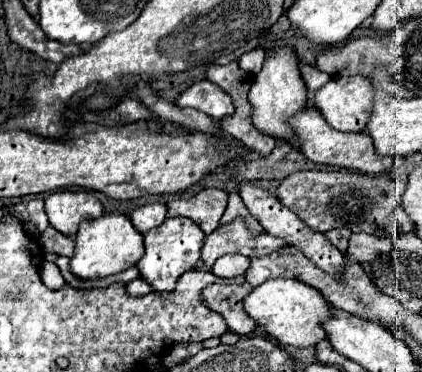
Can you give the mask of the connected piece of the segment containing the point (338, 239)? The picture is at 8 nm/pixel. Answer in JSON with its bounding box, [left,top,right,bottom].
[325,229,351,251]

